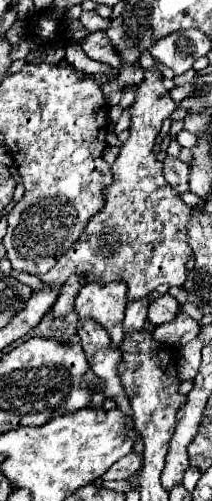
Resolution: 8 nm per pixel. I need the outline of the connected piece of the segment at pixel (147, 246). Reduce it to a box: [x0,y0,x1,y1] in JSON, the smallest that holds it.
[39,70,193,298]

